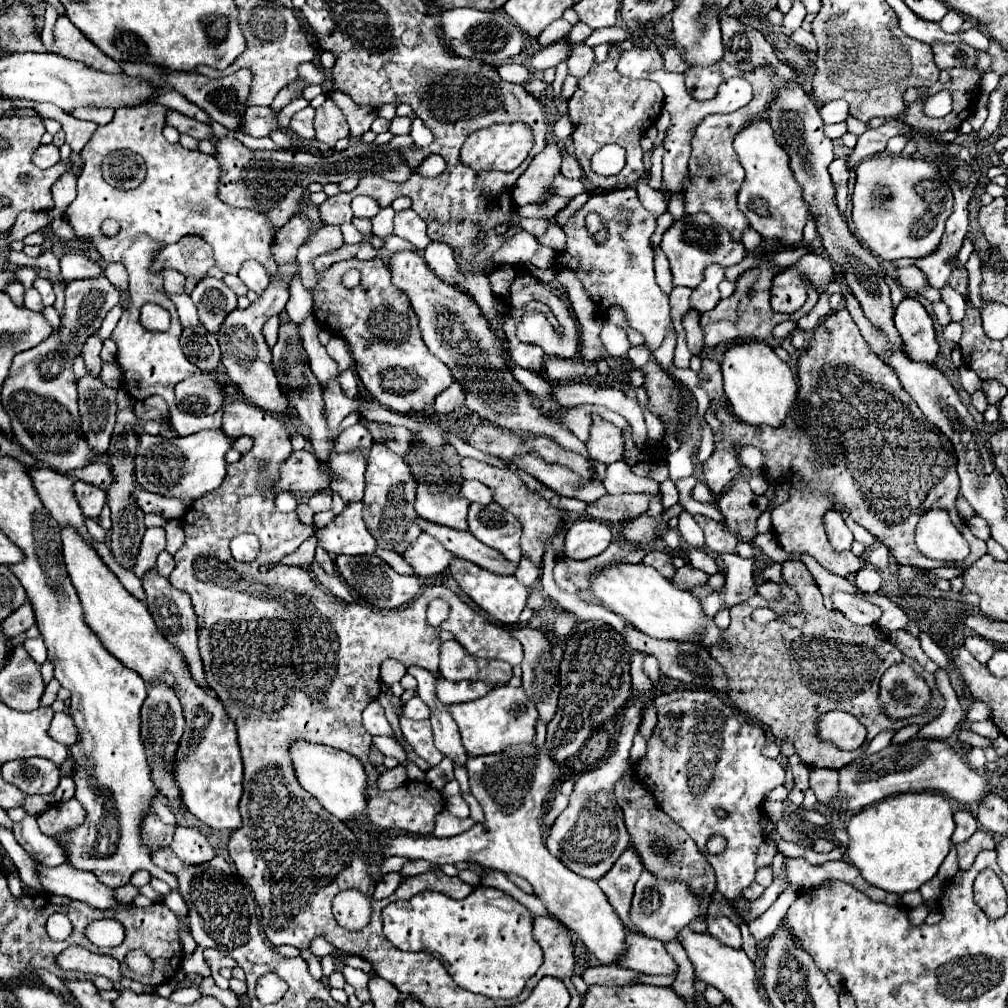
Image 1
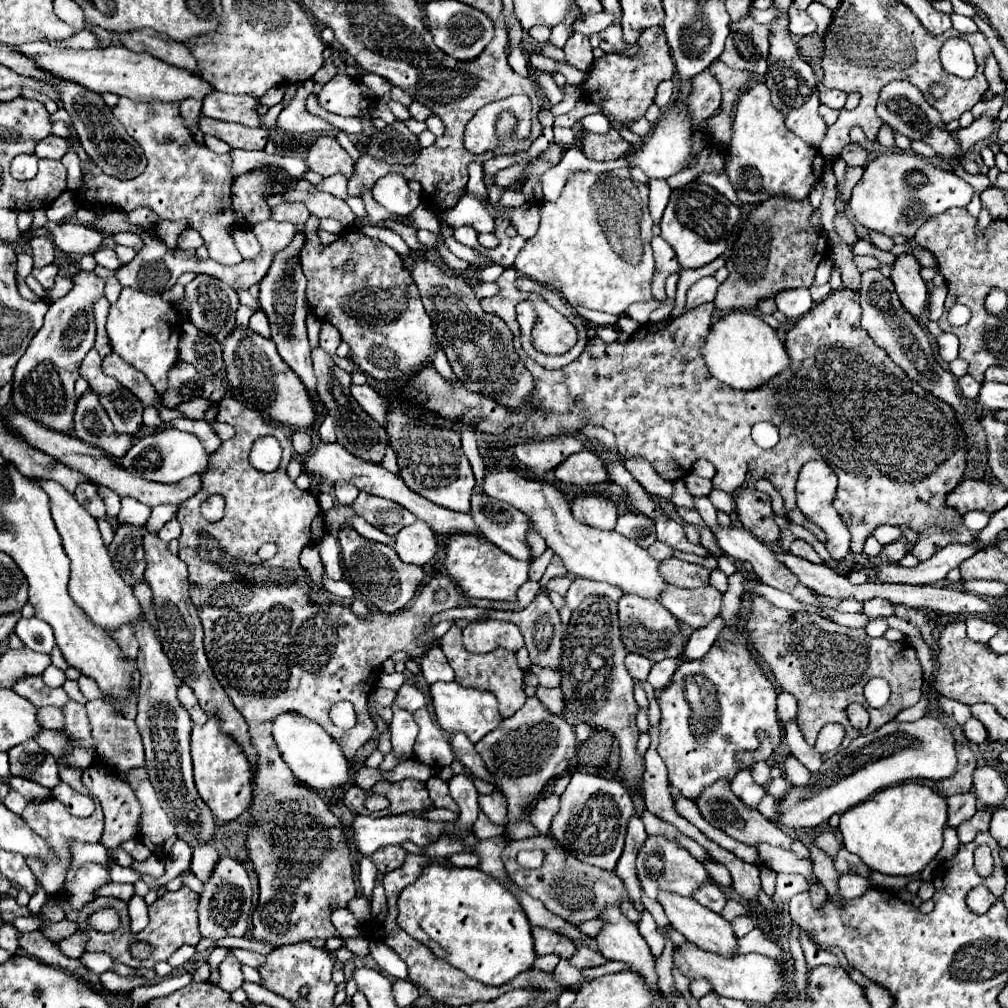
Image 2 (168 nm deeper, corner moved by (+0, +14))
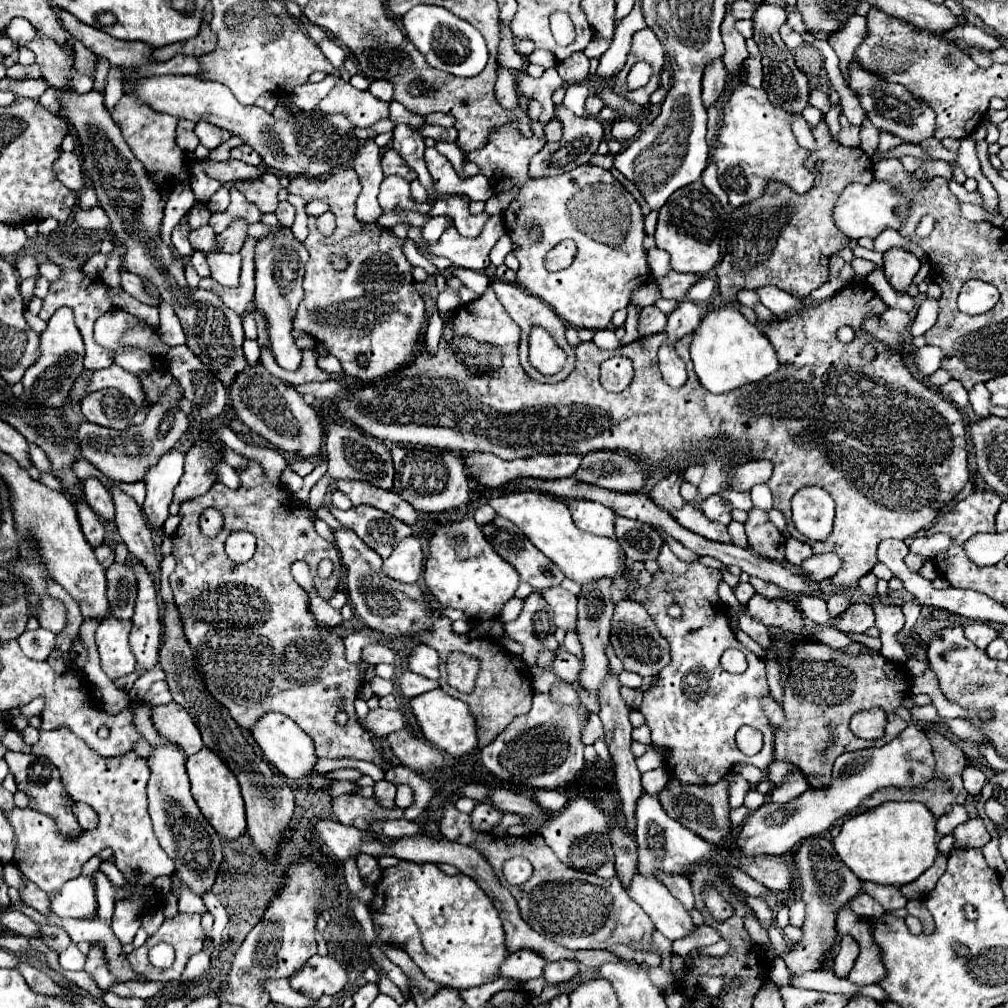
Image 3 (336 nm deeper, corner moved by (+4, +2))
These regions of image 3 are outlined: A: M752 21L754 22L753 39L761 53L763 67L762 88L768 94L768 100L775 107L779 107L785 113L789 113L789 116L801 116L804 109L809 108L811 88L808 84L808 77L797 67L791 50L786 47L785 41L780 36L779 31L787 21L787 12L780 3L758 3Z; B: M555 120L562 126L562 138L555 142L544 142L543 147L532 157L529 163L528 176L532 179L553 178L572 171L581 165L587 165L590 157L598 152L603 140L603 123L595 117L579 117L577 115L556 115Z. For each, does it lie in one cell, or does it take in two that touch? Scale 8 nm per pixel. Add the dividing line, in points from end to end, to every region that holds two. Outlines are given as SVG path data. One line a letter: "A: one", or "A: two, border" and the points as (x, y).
A: one
B: one

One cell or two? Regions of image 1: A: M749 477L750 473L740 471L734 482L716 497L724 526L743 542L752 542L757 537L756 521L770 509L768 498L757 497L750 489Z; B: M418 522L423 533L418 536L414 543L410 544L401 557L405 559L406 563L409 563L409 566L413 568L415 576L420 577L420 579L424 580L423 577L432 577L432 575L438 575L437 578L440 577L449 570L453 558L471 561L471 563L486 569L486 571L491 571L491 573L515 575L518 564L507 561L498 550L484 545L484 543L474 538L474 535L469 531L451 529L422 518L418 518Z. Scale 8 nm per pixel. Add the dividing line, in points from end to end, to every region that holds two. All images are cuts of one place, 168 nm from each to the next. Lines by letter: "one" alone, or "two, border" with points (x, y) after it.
A: one
B: two, border (423, 532), (431, 534), (455, 557)

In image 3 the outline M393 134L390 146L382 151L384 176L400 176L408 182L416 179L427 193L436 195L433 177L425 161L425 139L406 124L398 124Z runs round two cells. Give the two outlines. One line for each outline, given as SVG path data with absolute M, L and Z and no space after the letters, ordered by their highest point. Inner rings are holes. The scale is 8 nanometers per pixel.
M398 124L394 128L393 134L389 147L400 155L412 172L415 172L416 180L422 184L426 192L436 195L433 177L430 175L425 161L425 139L415 128L406 124Z
M390 147L382 151L381 169L384 176L400 176L408 182L416 179L415 172L412 172L405 165L404 160L400 158L400 155L396 154Z

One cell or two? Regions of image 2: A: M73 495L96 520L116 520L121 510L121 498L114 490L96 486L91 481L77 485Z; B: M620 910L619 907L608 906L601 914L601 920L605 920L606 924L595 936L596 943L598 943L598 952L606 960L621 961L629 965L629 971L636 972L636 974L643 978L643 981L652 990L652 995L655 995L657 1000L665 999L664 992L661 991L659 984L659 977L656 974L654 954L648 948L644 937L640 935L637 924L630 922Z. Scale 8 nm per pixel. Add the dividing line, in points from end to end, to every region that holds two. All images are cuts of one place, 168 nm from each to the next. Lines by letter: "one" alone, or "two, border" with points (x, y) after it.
A: two, border (98, 486), (97, 494), (104, 505), (108, 517)
B: one

